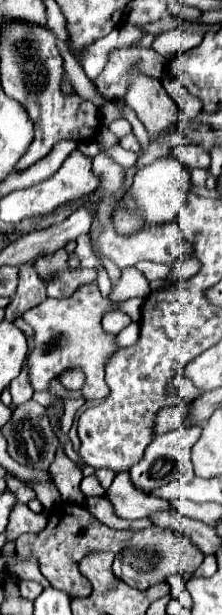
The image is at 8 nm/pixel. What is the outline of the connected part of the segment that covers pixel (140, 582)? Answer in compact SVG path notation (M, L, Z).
M56 503L50 513L50 525L42 533L26 533L16 539L18 557L38 557L40 571L48 583L70 593L72 597L88 597L92 593L90 581L78 569L82 557L92 551L112 551L114 575L140 591L158 585L158 581L166 581L170 575L192 575L204 559L204 553L196 545L172 529L146 527L140 531L114 531L102 525L96 517L90 515L88 509L76 503Z

